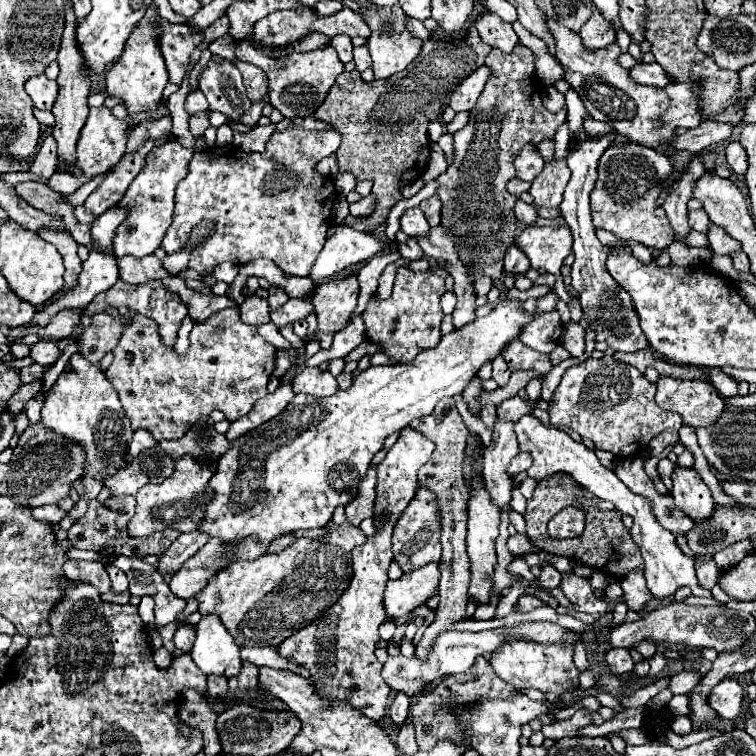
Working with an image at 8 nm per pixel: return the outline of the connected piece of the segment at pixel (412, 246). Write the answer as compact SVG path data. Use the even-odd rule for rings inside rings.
M409 238L405 244L399 244L399 252L401 252L401 256L405 256L409 260L421 260L425 256L423 250L417 246L417 242L413 242L413 238Z

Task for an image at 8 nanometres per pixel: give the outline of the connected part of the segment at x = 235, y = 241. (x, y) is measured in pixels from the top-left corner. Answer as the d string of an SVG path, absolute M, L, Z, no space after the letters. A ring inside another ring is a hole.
M337 128L285 130L267 140L265 152L243 152L237 146L217 146L195 152L189 174L177 184L173 222L161 247L167 254L185 248L197 222L215 222L213 234L191 250L191 268L201 276L229 260L247 264L257 258L273 260L281 270L309 276L327 228L335 200L333 180L315 172L315 164L331 156L341 142Z

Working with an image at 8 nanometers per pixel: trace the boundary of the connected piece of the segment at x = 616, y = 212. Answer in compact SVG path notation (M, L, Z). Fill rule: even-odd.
M637 142L629 144L611 144L603 156L599 158L599 168L597 168L597 182L591 192L591 212L593 212L593 224L595 228L603 228L623 240L635 240L645 246L655 246L655 248L665 248L669 246L673 238L673 230L669 226L669 220L665 216L663 206L657 206L657 198L665 186L665 180L671 176L671 162L665 154L659 154L653 148L641 146Z

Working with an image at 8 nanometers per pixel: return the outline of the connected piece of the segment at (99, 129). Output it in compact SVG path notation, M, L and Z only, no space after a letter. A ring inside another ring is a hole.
M89 108L89 116L85 126L81 128L77 150L75 150L75 168L83 172L85 178L93 178L97 174L103 174L111 170L125 154L125 142L127 142L127 122L117 120L109 108Z

